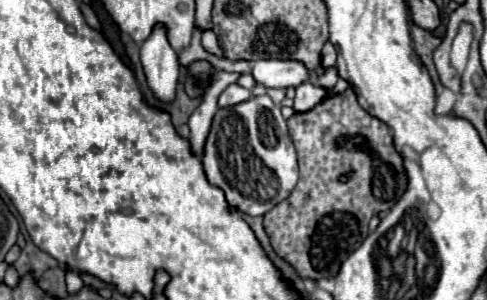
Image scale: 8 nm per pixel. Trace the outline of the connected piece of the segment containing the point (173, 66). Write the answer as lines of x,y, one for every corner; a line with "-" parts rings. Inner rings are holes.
158,25
152,35
142,43
140,61
154,95
162,101
172,101
180,75
180,65
176,51
166,39
164,27

